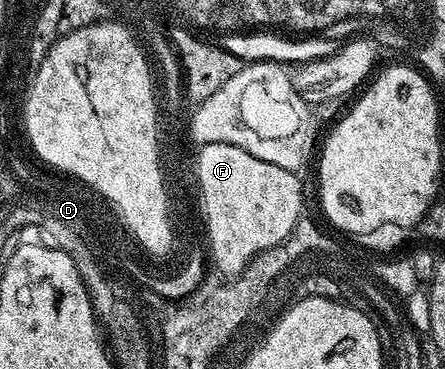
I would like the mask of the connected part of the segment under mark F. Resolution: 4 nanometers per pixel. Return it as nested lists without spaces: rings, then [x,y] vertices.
[[[203,144],[197,149],[196,163],[198,166],[198,185],[202,191],[202,206],[205,216],[205,239],[208,241],[208,256],[220,271],[228,274],[226,276],[239,275],[244,270],[245,265],[249,263],[254,256],[260,255],[264,250],[268,250],[272,246],[279,244],[281,240],[287,240],[290,232],[299,222],[302,212],[302,184],[298,181],[299,177],[293,172],[284,170],[280,166],[272,166],[272,162],[264,162],[260,158],[256,158],[252,154],[248,154],[244,150],[240,150],[231,144]]]

